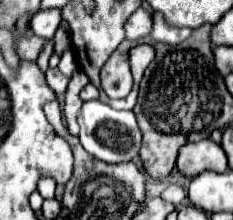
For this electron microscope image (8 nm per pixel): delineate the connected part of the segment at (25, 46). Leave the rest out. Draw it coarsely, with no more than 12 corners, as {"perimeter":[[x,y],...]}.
{"perimeter":[[36,35],[16,41],[16,53],[24,61],[36,61],[46,39]]}

